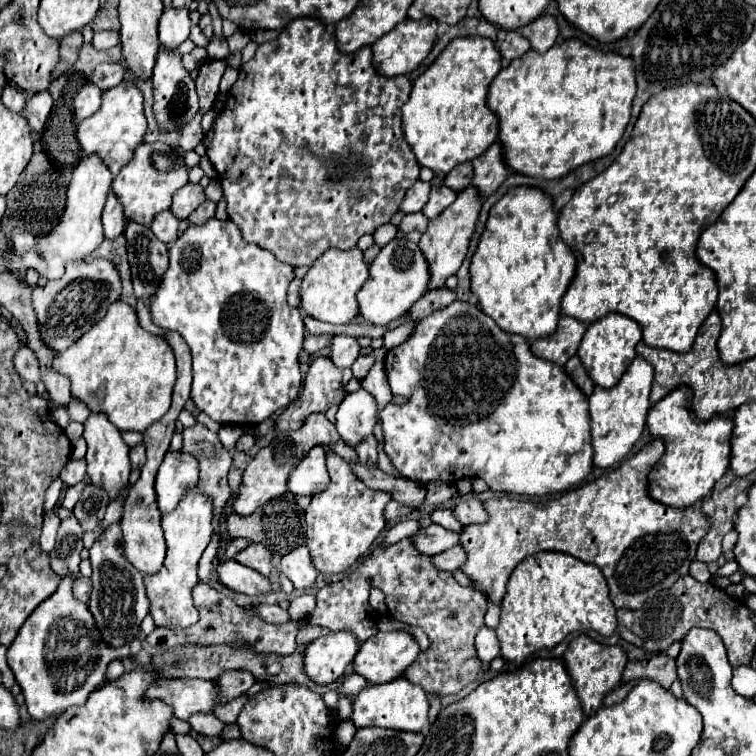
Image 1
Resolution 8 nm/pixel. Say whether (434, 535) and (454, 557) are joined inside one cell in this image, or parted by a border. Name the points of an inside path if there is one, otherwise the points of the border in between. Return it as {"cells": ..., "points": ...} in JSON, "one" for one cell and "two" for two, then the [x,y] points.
{"cells":"two","points":[[432,557],[436,556],[437,554],[441,554],[441,552],[449,550],[449,548],[452,548],[453,546],[457,546],[457,544],[459,544]]}

